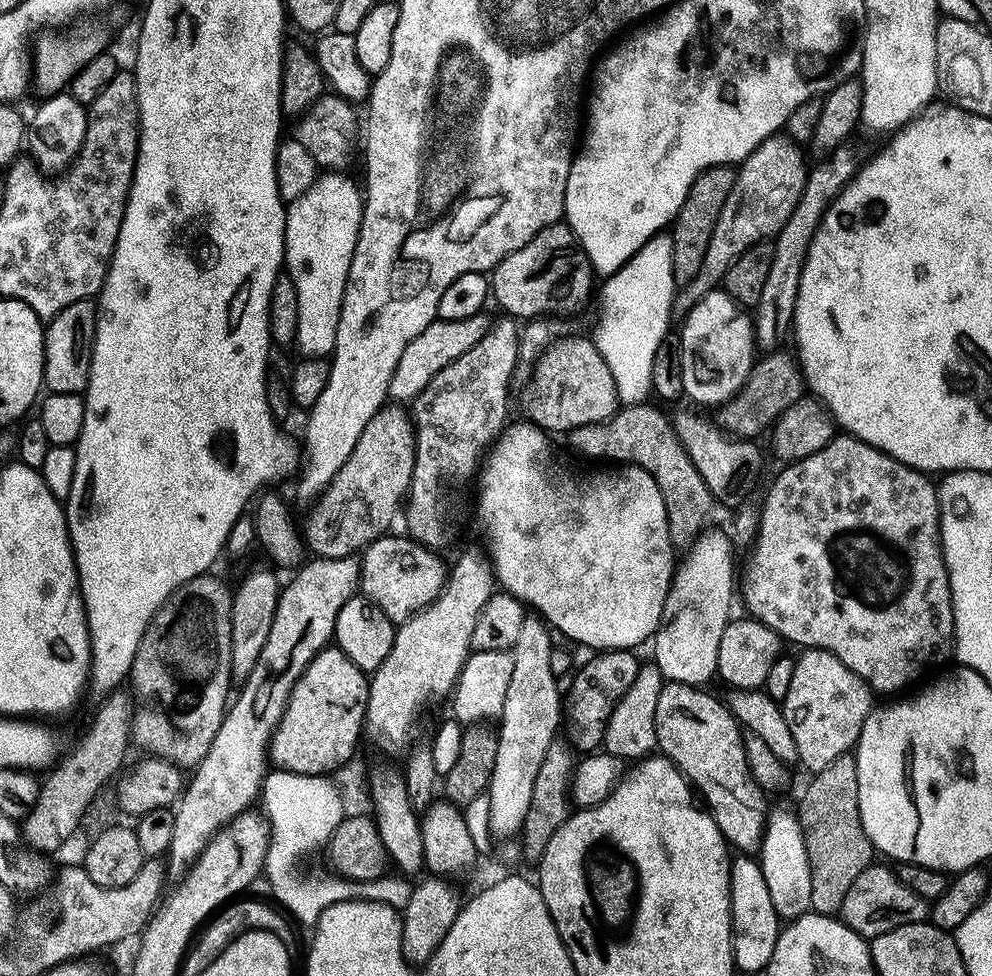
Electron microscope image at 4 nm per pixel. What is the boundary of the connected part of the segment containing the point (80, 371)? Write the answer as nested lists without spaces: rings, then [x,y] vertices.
[[[95,299],[70,302],[66,310],[62,310],[47,321],[44,330],[44,388],[48,392],[58,394],[80,394],[88,386],[88,375],[92,365],[92,347],[96,341],[96,310]]]

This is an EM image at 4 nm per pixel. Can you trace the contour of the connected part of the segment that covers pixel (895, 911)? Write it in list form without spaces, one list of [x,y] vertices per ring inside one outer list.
[[[873,862],[869,868],[862,870],[862,874],[858,874],[858,878],[854,878],[854,886],[850,886],[846,898],[842,898],[838,913],[844,925],[865,938],[886,934],[898,926],[925,923],[930,916],[929,901],[906,886],[906,883],[897,878],[893,869],[887,863],[884,864]]]

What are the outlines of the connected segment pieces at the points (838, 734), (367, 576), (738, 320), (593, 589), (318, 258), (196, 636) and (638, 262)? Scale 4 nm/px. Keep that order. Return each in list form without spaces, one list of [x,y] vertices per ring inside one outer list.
[[[809,648],[801,651],[796,659],[794,678],[790,681],[790,690],[786,690],[786,698],[782,702],[786,722],[790,722],[790,732],[797,742],[800,751],[798,760],[809,768],[809,773],[815,774],[826,770],[834,758],[849,755],[855,749],[857,740],[860,739],[860,731],[866,722],[869,712],[873,711],[874,693],[868,684],[850,670],[834,654],[830,654],[821,648]]]
[[[407,534],[379,536],[372,544],[363,549],[360,561],[360,588],[363,595],[368,596],[399,626],[407,622],[411,616],[428,608],[440,596],[441,590],[448,582],[449,565],[439,560],[437,553],[431,548],[422,546]]]
[[[723,290],[707,292],[703,298],[683,317],[684,329],[678,332],[680,337],[680,357],[682,358],[682,382],[684,396],[697,400],[700,404],[719,406],[740,393],[740,387],[748,381],[754,363],[753,317],[736,303],[733,296]]]
[[[523,422],[524,424],[516,424],[513,426],[505,427],[504,431],[496,437],[491,448],[488,449],[483,461],[482,467],[478,473],[478,488],[480,484],[480,501],[474,504],[474,512],[480,515],[480,524],[484,527],[484,536],[488,539],[488,548],[486,547],[487,555],[492,561],[492,570],[495,579],[498,581],[499,587],[503,591],[508,592],[512,596],[516,596],[522,601],[529,609],[535,610],[555,631],[560,631],[562,635],[569,636],[570,639],[584,644],[588,650],[611,650],[614,648],[627,648],[629,650],[635,649],[635,644],[640,644],[644,639],[655,637],[656,629],[660,627],[664,618],[664,603],[668,597],[668,589],[672,587],[672,577],[674,575],[674,559],[672,560],[672,551],[674,551],[674,545],[672,543],[672,535],[668,529],[668,519],[666,518],[666,506],[662,502],[662,490],[658,490],[658,483],[654,482],[654,478],[642,470],[640,467],[634,464],[624,464],[619,470],[621,472],[594,472],[592,474],[574,474],[566,470],[554,456],[554,452],[550,446],[549,440],[551,440],[547,433],[543,429],[539,429],[530,422]]]
[[[328,170],[317,175],[316,180],[302,194],[302,198],[287,205],[286,230],[284,231],[284,262],[286,275],[294,282],[298,290],[298,326],[296,327],[295,347],[304,351],[308,358],[324,358],[336,347],[336,331],[340,307],[344,297],[344,287],[348,281],[350,262],[354,258],[356,237],[360,234],[360,219],[364,213],[362,188],[343,171]]]
[[[212,575],[190,578],[157,610],[142,634],[130,673],[131,691],[138,701],[131,743],[181,770],[195,769],[206,758],[230,704],[228,687],[234,684],[231,626],[234,592]]]
[[[664,234],[652,236],[621,268],[605,280],[608,281],[600,288],[600,321],[596,324],[594,343],[602,358],[606,358],[610,374],[614,374],[614,386],[621,401],[625,405],[642,404],[652,389],[654,354],[658,354],[658,346],[662,346],[665,336],[669,335],[668,323],[673,323],[674,320],[672,301],[676,299],[678,285],[672,269],[671,239]]]

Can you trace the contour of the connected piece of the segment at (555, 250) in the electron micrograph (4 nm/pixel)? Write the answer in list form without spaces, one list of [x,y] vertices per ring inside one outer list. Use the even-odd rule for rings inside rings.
[[[560,221],[544,227],[526,246],[499,260],[490,272],[490,296],[504,311],[501,313],[529,320],[552,314],[556,309],[580,307],[588,296],[594,274],[587,263],[575,266],[570,252],[575,244],[575,236],[567,223]]]

